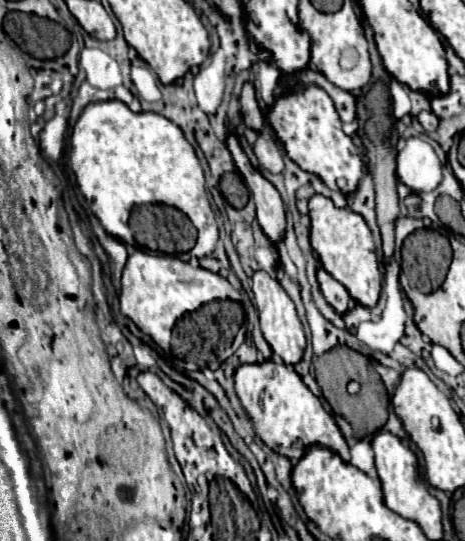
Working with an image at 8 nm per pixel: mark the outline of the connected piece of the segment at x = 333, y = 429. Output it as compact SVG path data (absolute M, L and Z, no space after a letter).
M263 360L255 364L243 364L235 370L235 392L241 406L249 414L255 434L277 454L287 458L301 458L305 450L313 444L321 444L337 452L345 462L349 462L349 446L335 424L333 416L323 408L321 400L303 384L301 376L273 360Z

